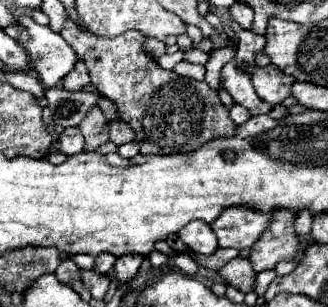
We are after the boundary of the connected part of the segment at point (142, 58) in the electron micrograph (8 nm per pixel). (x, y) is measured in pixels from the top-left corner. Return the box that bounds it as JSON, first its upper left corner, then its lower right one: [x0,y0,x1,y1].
[59,18,237,154]

